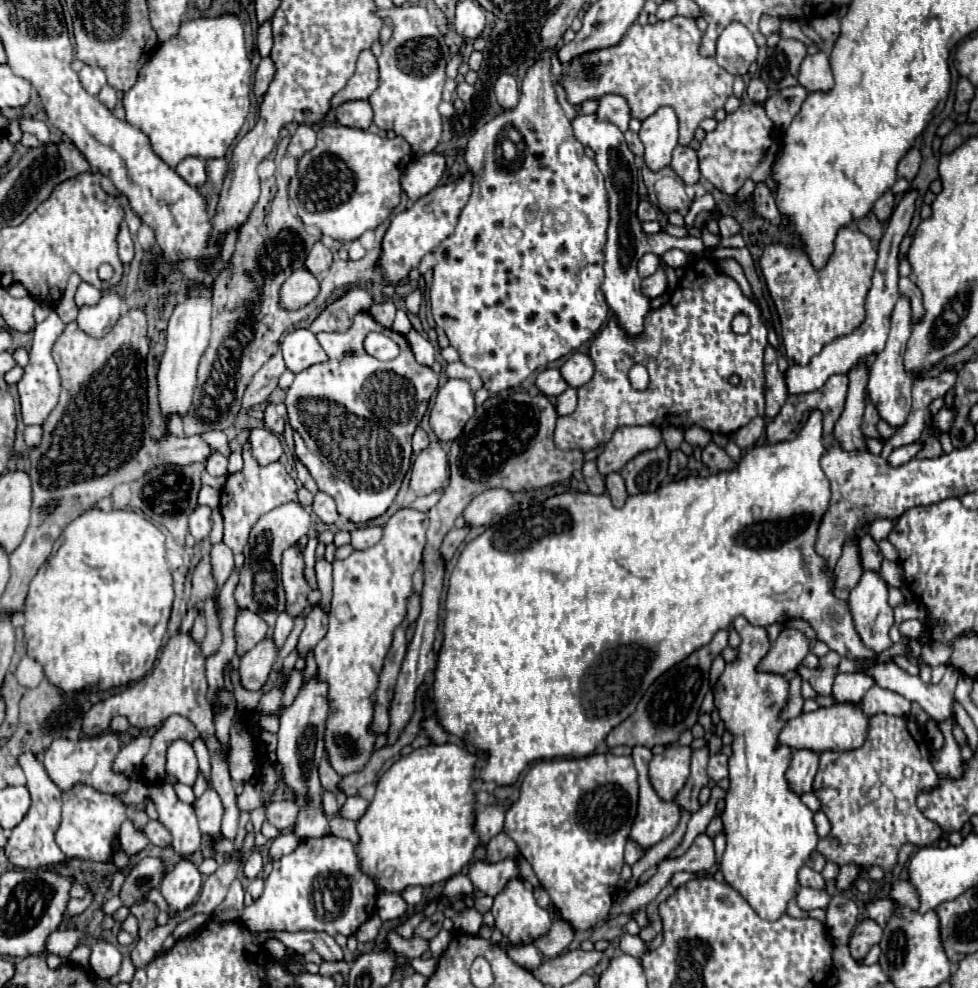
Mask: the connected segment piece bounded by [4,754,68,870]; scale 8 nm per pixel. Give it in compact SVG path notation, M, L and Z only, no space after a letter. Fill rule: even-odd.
M22 754L20 756L20 768L24 770L26 778L28 778L28 790L32 796L32 806L28 810L28 814L24 816L24 820L12 830L8 844L4 848L10 864L14 864L16 868L24 868L24 870L36 870L36 868L52 868L56 864L64 864L68 860L68 856L62 854L62 850L58 848L58 844L54 842L54 834L60 826L60 806L62 806L62 792L60 788L50 780L50 776L46 774L44 766L38 762L38 758L34 754Z

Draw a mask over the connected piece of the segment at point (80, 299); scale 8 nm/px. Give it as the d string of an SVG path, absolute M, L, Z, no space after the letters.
M82 282L82 284L78 286L78 290L76 290L74 300L76 300L76 306L78 306L78 308L82 308L84 304L94 306L94 304L100 300L100 290L96 290L94 286L90 286L88 282Z

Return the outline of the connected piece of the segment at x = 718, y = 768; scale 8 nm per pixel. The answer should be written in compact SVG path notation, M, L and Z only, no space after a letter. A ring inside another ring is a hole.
M722 752L710 756L708 776L710 776L714 782L720 782L722 778L726 778L726 776L728 776L728 756L724 756Z

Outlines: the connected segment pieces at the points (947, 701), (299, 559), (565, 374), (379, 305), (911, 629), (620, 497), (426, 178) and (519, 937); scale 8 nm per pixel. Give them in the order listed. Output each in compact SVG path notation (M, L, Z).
M894 662L876 664L868 668L866 674L874 676L876 684L880 684L882 688L890 688L910 702L918 702L932 720L952 720L954 688L960 676L954 666L946 668L946 674L938 684L924 684L920 678L910 676Z
M290 546L282 558L282 584L286 592L286 612L292 618L306 618L308 612L314 608L314 604L308 602L308 594L312 592L312 588L304 578L304 568L304 554L300 546Z
M574 352L574 354L564 362L564 366L560 368L560 374L562 374L562 378L568 382L568 386L580 388L580 386L584 386L584 384L592 378L592 374L594 374L594 364L592 364L590 356L580 354L580 352Z
M386 300L386 302L374 302L374 304L370 306L370 314L372 314L382 326L390 328L390 326L392 326L392 320L394 320L394 314L396 314L396 306L394 306L394 302L390 302L390 300Z
M918 619L904 621L899 625L899 631L902 635L911 638L919 638L925 625Z
M612 472L612 474L606 476L606 492L610 494L612 504L616 508L624 506L626 498L628 498L628 492L626 492L626 484L624 484L624 480L622 480L622 476L618 472Z
M436 152L414 158L402 176L402 190L408 194L412 202L416 202L418 198L426 196L430 190L438 186L444 174L444 166L444 156Z
M510 880L500 894L494 896L492 914L496 928L514 944L530 944L550 930L550 912L540 908L534 894L522 880Z

